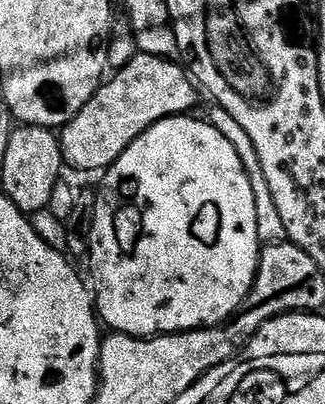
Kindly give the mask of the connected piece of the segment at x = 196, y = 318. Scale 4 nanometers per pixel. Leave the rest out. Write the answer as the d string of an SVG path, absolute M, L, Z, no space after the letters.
M184 115L181 117L166 117L157 122L153 127L146 129L141 136L126 149L123 154L111 164L111 168L102 174L103 186L97 189L95 198L95 218L93 219L91 245L89 252L89 262L95 268L95 281L99 284L99 290L94 290L93 305L97 310L97 316L108 330L117 333L127 333L131 337L157 337L164 333L187 333L191 329L212 329L214 325L222 325L224 321L228 321L233 314L241 307L241 303L249 295L249 291L255 282L255 276L259 270L259 254L261 252L261 242L257 235L257 203L253 203L253 183L249 183L249 175L245 175L245 167L241 163L241 155L237 155L237 150L233 147L233 143L229 143L229 139L225 139L225 135L221 135L221 131L217 131L217 127L213 127L210 120L203 119L198 121L195 115Z

